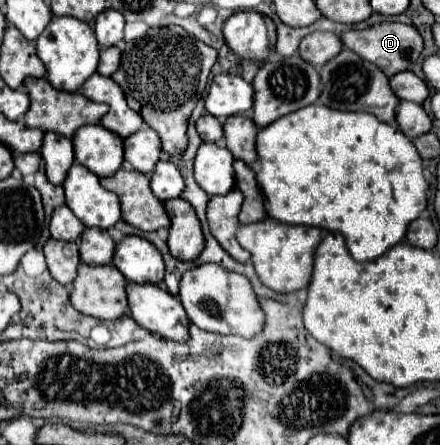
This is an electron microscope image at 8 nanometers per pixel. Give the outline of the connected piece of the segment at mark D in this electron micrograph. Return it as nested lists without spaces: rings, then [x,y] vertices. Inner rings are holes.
[[[379,23],[369,29],[351,29],[341,33],[341,41],[347,49],[361,55],[361,59],[375,63],[381,71],[405,71],[421,55],[423,39],[415,27],[403,23]]]

